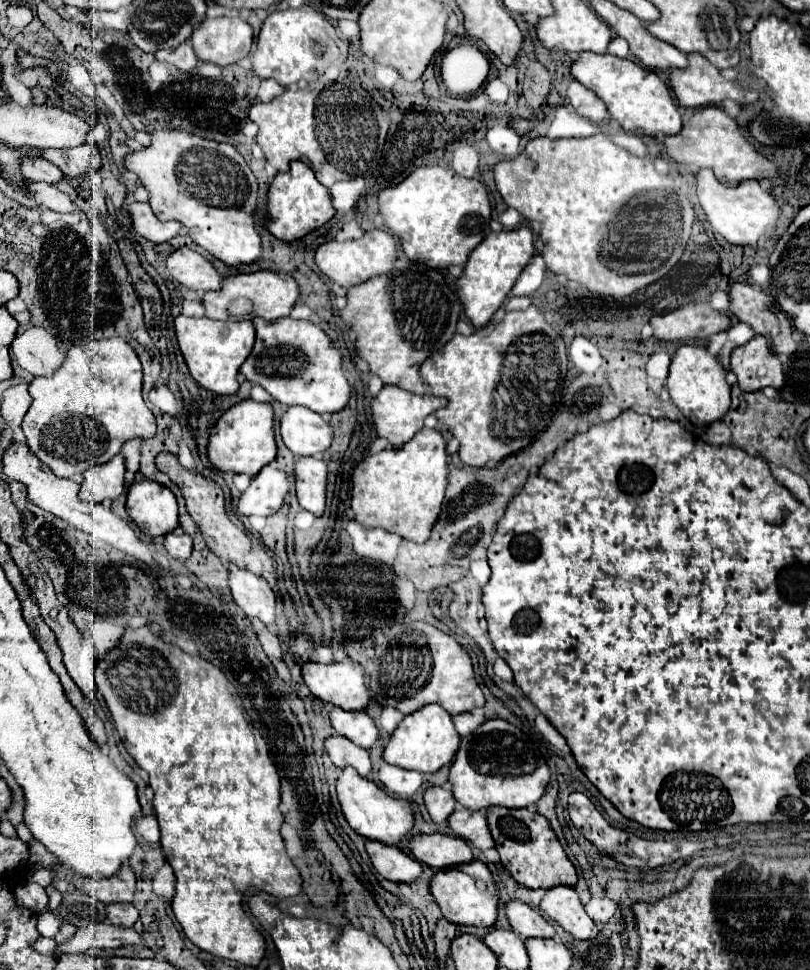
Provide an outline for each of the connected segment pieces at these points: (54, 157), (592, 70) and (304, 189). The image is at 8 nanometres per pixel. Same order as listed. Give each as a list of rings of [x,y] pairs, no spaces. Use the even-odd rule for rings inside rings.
[[[87,143],[75,149],[45,149],[43,157],[57,165],[67,177],[81,177],[93,169],[101,169],[101,151]]]
[[[581,53],[581,59],[573,63],[571,73],[579,83],[605,101],[609,115],[619,121],[625,131],[641,135],[677,135],[681,131],[683,123],[677,113],[677,101],[671,97],[669,87],[657,77],[655,71],[647,71],[631,59],[619,59],[609,53]]]
[[[293,161],[289,165],[289,171],[277,173],[277,177],[273,179],[273,183],[269,187],[267,205],[269,205],[267,229],[277,239],[283,239],[283,241],[301,239],[303,235],[325,225],[335,215],[329,189],[315,179],[315,173],[307,165],[297,163],[297,161]]]

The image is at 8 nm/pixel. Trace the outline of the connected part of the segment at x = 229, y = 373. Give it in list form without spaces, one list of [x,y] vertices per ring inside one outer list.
[[[179,315],[175,319],[175,333],[177,333],[177,343],[185,357],[185,363],[193,379],[201,387],[217,395],[233,395],[239,389],[237,373],[243,361],[247,359],[247,355],[251,353],[253,341],[255,341],[253,321],[235,323],[235,321],[213,321],[207,317],[191,319],[191,317]]]

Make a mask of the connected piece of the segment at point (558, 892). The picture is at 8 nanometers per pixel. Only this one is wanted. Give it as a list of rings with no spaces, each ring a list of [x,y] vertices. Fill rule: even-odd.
[[[551,887],[539,907],[575,939],[595,939],[599,935],[599,929],[595,927],[593,919],[585,913],[573,887]]]

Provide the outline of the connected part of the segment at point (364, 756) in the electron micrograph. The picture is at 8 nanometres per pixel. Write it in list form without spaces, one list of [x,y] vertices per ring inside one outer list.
[[[333,735],[325,741],[325,751],[329,753],[333,765],[337,765],[339,769],[345,767],[353,767],[361,777],[367,777],[371,773],[371,761],[369,761],[369,753],[347,741],[347,737],[343,735]]]

